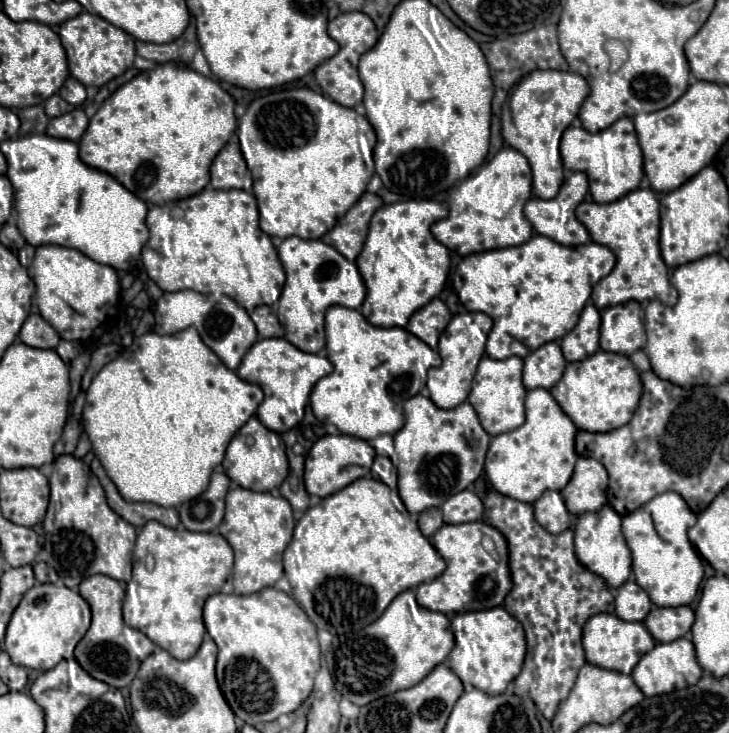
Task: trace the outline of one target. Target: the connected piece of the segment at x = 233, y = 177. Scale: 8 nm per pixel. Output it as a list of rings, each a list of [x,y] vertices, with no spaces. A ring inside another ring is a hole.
[[[227,143],[213,159],[211,185],[213,189],[252,189],[253,178],[241,155],[239,143]]]

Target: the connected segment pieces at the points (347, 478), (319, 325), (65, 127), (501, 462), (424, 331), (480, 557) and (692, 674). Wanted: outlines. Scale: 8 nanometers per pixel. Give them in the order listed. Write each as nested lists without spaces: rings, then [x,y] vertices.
[[[341,433],[339,435],[325,435],[307,453],[305,475],[303,475],[305,487],[307,487],[309,495],[327,497],[335,491],[347,487],[355,479],[369,477],[373,459],[375,459],[375,449],[367,441],[363,441],[359,437],[351,437],[351,435],[341,435]]]
[[[287,237],[279,251],[279,261],[287,275],[279,297],[277,315],[285,327],[285,339],[305,353],[319,353],[325,347],[323,317],[331,305],[361,307],[365,299],[365,283],[355,263],[345,259],[335,247],[323,241],[305,241]]]
[[[77,107],[71,113],[65,113],[65,115],[51,119],[47,125],[47,135],[59,137],[59,139],[79,141],[87,129],[87,123],[89,123],[89,119],[87,119],[85,111],[81,107]]]
[[[547,389],[527,391],[525,411],[527,411],[527,421],[521,427],[493,437],[487,451],[485,473],[491,485],[501,495],[525,503],[535,503],[535,499],[539,499],[543,491],[547,489],[561,491],[569,483],[573,475],[573,465],[577,461],[577,453],[575,453],[577,427],[563,413],[559,403],[553,399],[553,395]]]
[[[433,299],[427,307],[419,309],[407,323],[407,331],[425,341],[433,351],[437,351],[437,339],[451,321],[451,313],[441,299]]]
[[[483,521],[443,525],[433,535],[433,545],[445,559],[447,569],[437,579],[417,587],[417,603],[421,607],[439,613],[461,613],[491,609],[503,603],[511,589],[511,577],[507,567],[507,541],[495,527]]]
[[[681,637],[671,643],[657,643],[647,655],[643,655],[643,659],[639,659],[639,663],[635,665],[631,675],[637,683],[637,687],[643,691],[643,695],[653,697],[653,695],[671,693],[675,687],[679,689],[679,687],[695,685],[701,679],[701,673],[703,673],[703,669],[697,663],[693,643],[685,637]]]

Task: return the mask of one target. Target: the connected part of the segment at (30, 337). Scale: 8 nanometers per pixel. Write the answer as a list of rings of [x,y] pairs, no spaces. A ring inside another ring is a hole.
[[[29,315],[19,331],[19,339],[29,347],[39,349],[55,349],[61,341],[57,331],[41,317],[41,315]]]

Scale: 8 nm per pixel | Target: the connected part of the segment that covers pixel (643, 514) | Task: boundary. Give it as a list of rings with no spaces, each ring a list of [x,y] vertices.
[[[675,493],[657,495],[651,503],[639,507],[639,511],[623,517],[623,535],[633,553],[633,577],[639,587],[645,587],[657,607],[681,607],[697,597],[704,567],[699,553],[687,539],[687,529],[693,527],[695,521],[695,513],[687,507],[683,497]]]

